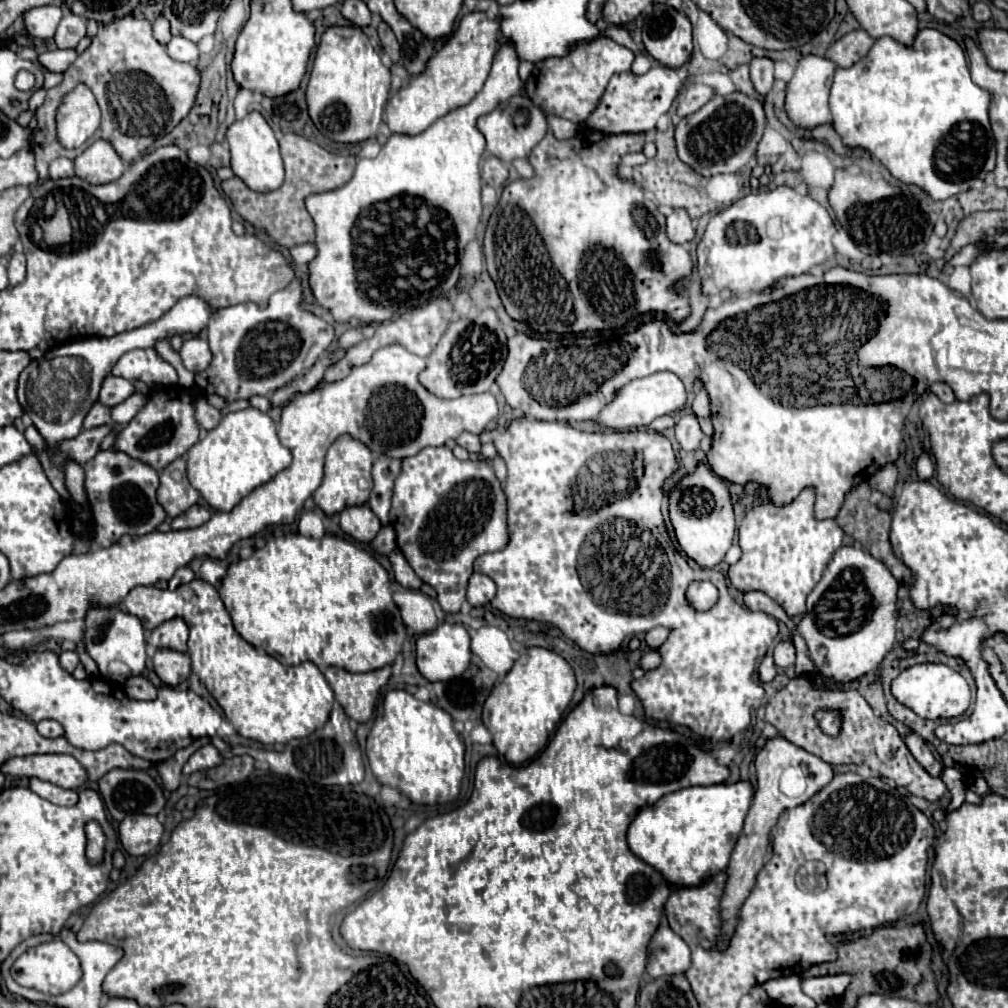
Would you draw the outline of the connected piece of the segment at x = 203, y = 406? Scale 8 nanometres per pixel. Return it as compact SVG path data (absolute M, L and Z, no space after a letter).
M201 396L197 400L197 404L195 404L195 418L197 418L197 422L199 422L201 428L213 430L219 424L219 420L223 418L223 414L215 406L211 406L205 396Z

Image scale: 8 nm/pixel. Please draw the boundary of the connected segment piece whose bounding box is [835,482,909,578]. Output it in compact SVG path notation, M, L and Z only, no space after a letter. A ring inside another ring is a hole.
M861 482L859 486L855 486L845 498L847 498L847 506L843 502L839 514L837 514L837 524L849 532L857 542L861 542L861 546L865 550L869 550L869 554L877 560L881 560L889 570L891 574L897 578L897 576L909 576L909 568L893 554L891 550L891 544L889 544L889 528L891 528L891 514L889 512L883 512L879 510L877 506L871 506L869 504L869 496L871 496L871 488L867 482ZM845 512L847 512L847 526L845 526Z

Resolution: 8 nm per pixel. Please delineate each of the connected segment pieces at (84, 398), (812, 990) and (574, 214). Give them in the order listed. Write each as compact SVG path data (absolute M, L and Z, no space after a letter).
M185 296L157 322L149 322L141 328L121 332L113 338L83 338L62 344L56 350L49 350L45 352L45 356L33 360L29 368L21 374L17 390L19 404L25 414L29 414L35 428L45 440L55 442L61 438L75 438L83 428L83 418L87 410L97 400L101 382L105 380L105 376L109 376L121 354L135 348L151 348L163 338L171 340L175 334L197 336L205 330L209 316L211 310L205 306L205 302L201 302L201 298Z
M837 974L837 976L819 976L819 978L803 978L801 988L807 996L811 996L817 1004L835 1000L843 996L845 988L849 986L849 976L847 974Z
M549 132L531 152L529 162L535 168L535 176L529 180L513 180L511 184L505 186L501 200L497 204L495 214L491 214L491 220L487 224L487 232L485 232L485 242L483 248L487 250L487 270L493 278L493 282L497 284L499 290L499 298L507 310L507 314L517 320L517 322L525 322L529 324L529 328L537 334L547 334L547 332L557 332L557 334L579 334L579 332L587 332L587 330L613 330L613 328L623 328L627 326L629 320L633 320L639 314L647 314L647 312L663 312L669 320L673 320L675 324L681 324L689 314L691 314L691 306L689 306L689 298L687 294L679 294L675 290L677 282L685 282L691 276L693 270L693 262L689 252L679 246L673 244L667 234L665 234L665 216L659 214L657 206L649 200L645 200L643 190L637 188L631 182L623 182L617 176L617 162L621 156L629 154L629 152L641 152L645 144L645 134L599 134L597 142L593 142L593 138L583 138L583 136L575 136L573 140L557 140L553 136L553 132Z

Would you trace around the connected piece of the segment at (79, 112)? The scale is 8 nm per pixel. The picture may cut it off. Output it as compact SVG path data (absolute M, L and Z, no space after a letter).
M77 84L61 100L55 114L57 140L65 148L79 148L99 128L101 110L89 86Z

